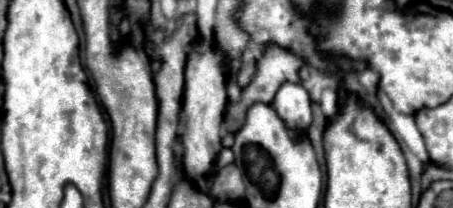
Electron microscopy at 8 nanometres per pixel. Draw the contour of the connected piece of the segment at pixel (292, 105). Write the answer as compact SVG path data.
M280 85L272 107L284 119L284 123L296 131L304 131L312 121L310 95L306 93L306 89L302 89L302 85Z

